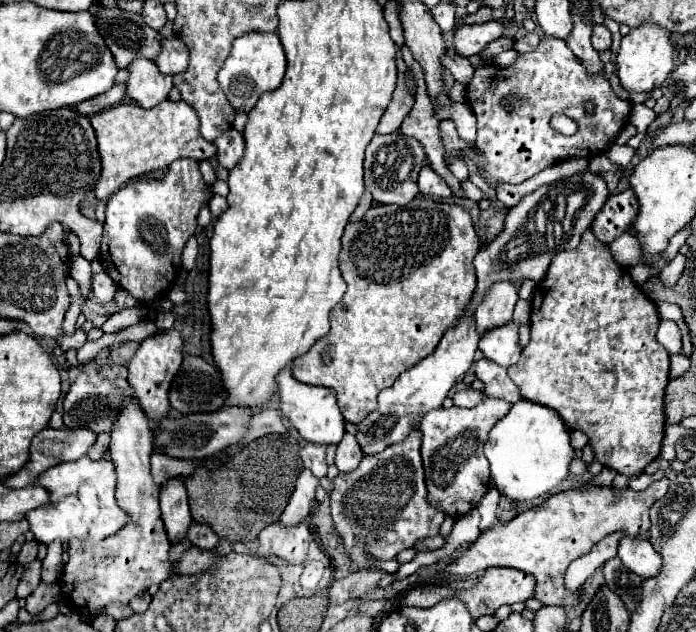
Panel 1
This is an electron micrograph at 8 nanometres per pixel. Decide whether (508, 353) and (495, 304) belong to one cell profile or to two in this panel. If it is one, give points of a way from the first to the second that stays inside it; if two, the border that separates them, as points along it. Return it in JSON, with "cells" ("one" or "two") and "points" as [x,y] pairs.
{"cells":"two","points":[[480,335],[483,335],[483,332],[486,332],[488,329],[503,326],[503,324],[508,324],[510,321],[513,320]]}

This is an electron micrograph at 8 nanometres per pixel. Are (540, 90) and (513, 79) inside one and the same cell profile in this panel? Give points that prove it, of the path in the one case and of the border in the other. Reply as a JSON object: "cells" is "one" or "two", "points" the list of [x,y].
{"cells":"one","points":[[539,94]]}

